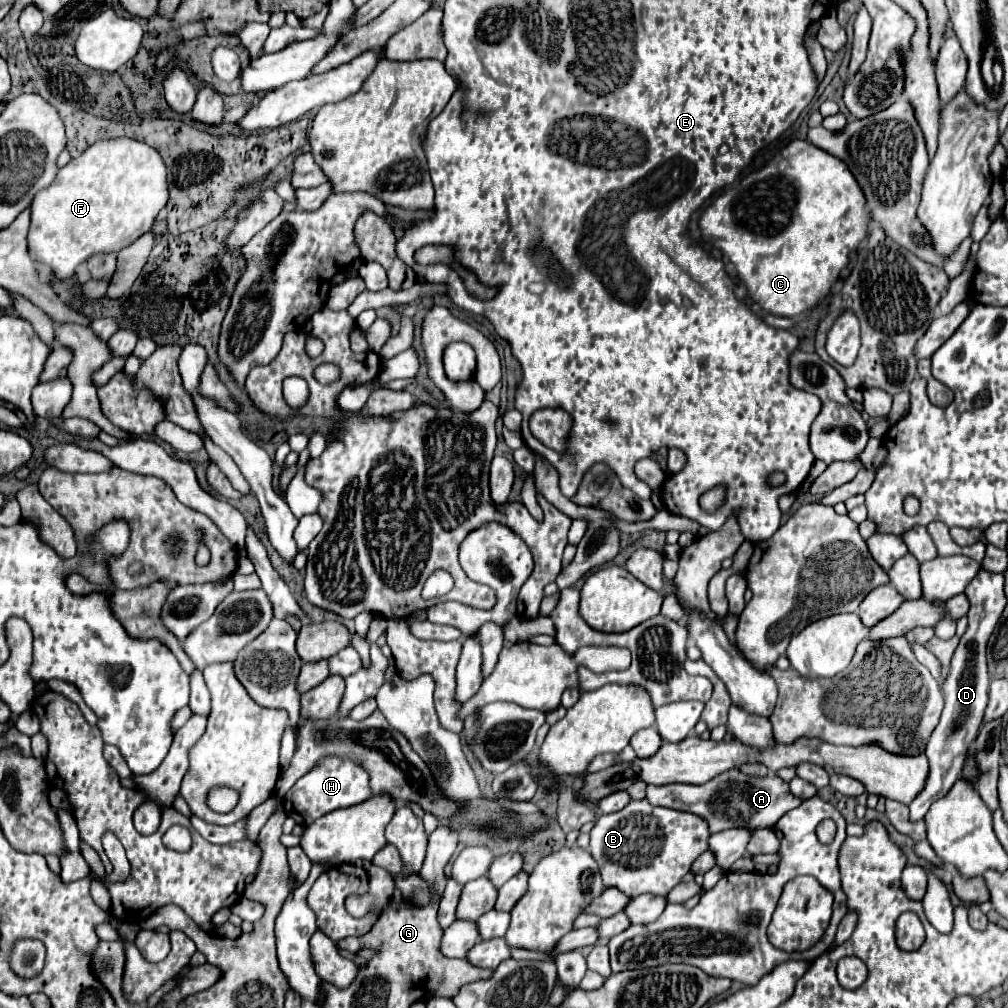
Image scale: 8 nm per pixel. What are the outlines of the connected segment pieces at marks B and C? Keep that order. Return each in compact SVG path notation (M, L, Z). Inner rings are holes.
M641 799L629 801L623 811L599 817L591 831L589 853L599 863L605 887L623 889L623 893L627 893L629 897L637 897L641 893L665 897L687 873L691 873L693 861L703 851L707 851L709 837L709 823L703 817L667 807L653 807L647 799ZM651 825L655 825L655 835L663 837L663 845L647 863L635 863L635 851L639 857L641 849L645 849L645 845L635 845L635 839L641 835L649 835L647 827Z
M803 139L791 141L761 171L745 175L739 181L701 215L699 227L703 239L711 241L729 257L745 281L751 299L761 303L763 309L781 317L797 317L811 311L821 299L829 297L831 287L849 263L849 255L867 237L871 213L863 189L839 157Z

